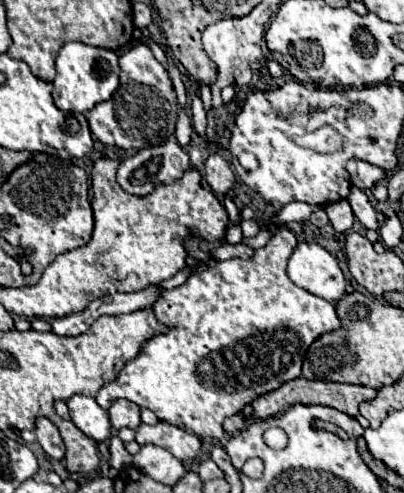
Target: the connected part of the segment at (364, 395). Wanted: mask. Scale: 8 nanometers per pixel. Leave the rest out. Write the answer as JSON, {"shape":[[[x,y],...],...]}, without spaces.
{"shape":[[[297,377],[297,379],[289,381],[289,383],[283,383],[277,391],[271,391],[269,395],[257,397],[253,401],[253,409],[255,409],[255,419],[267,419],[267,417],[277,415],[285,407],[303,403],[303,405],[327,405],[327,407],[339,409],[339,411],[355,417],[359,413],[357,411],[359,403],[373,399],[375,393],[377,393],[375,389],[369,389],[369,387],[363,387],[363,385],[345,385],[345,383],[331,383],[331,381],[309,381],[309,379]]]}

